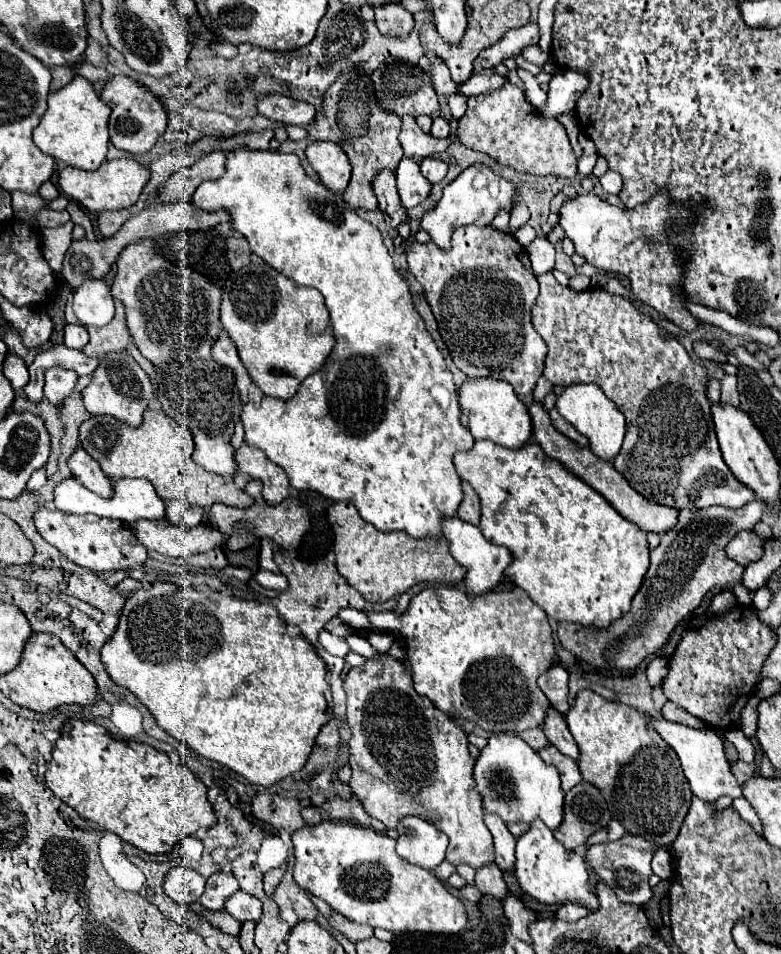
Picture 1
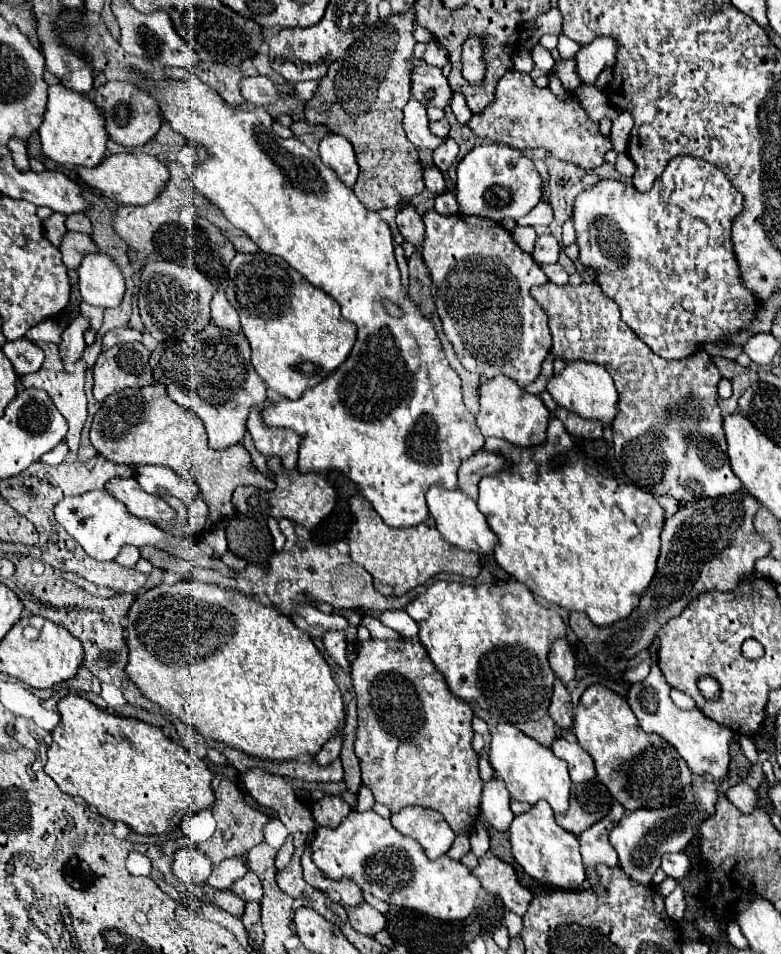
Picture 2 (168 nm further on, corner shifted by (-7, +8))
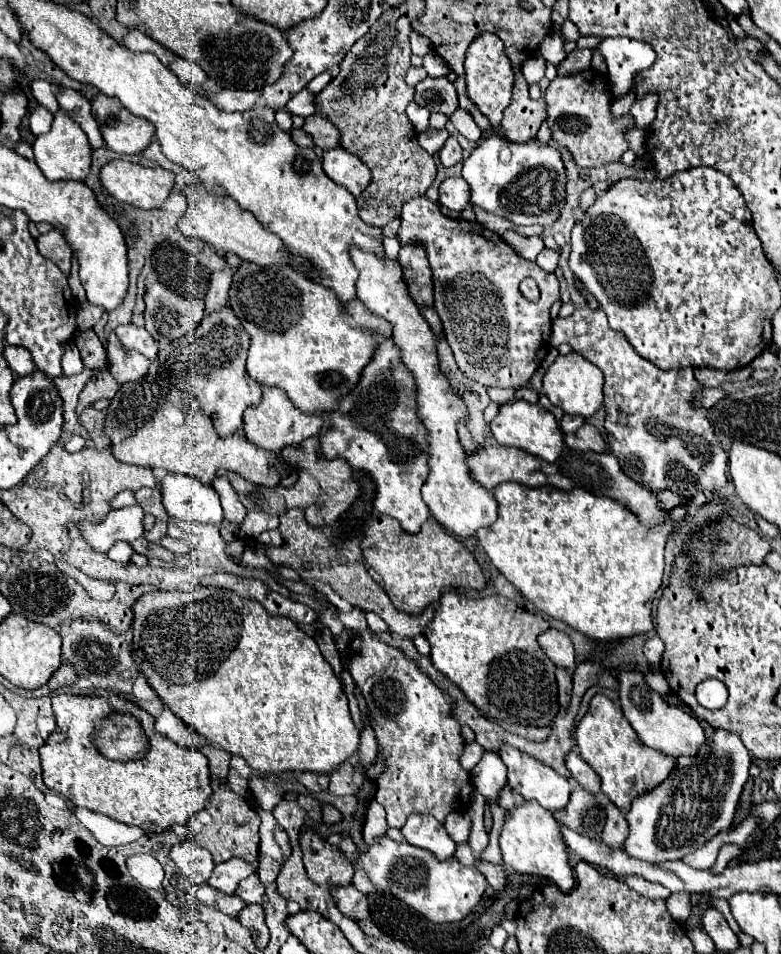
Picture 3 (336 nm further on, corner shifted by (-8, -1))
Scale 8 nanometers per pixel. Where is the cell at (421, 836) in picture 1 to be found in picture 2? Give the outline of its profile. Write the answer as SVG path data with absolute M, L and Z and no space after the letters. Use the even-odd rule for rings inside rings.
M403 808L399 814L391 814L391 824L401 834L415 838L425 848L429 860L447 854L455 840L455 832L449 828L445 818L431 808Z

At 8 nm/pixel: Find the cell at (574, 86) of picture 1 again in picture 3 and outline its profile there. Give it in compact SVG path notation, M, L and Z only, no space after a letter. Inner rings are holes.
M604 39L598 43L596 51L602 53L608 67L610 93L614 100L630 91L634 73L640 73L654 63L654 51L650 45L634 39Z

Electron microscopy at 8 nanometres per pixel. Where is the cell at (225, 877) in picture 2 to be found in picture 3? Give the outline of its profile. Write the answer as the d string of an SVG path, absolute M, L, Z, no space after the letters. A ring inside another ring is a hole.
M230 859L226 863L216 865L212 877L208 879L208 885L212 885L214 889L226 895L232 895L238 889L238 883L252 873L254 869L244 859Z

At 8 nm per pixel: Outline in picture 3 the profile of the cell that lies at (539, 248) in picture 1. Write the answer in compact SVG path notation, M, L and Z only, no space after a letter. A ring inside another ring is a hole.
M544 247L544 249L540 251L536 263L538 263L540 269L544 269L544 271L548 271L548 273L554 273L556 267L558 267L558 253L552 251L552 249L546 249L546 247Z

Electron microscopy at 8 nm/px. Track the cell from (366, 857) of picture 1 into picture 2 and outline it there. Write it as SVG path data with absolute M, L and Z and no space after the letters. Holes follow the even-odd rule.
M353 810L337 828L317 828L315 838L309 844L313 848L313 862L321 868L321 872L333 880L341 878L351 878L357 882L363 890L371 892L373 896L381 898L383 902L391 906L401 906L401 908L411 908L419 910L423 914L429 914L439 920L463 920L471 914L475 906L477 892L481 890L479 880L473 876L465 864L451 860L449 856L441 856L437 860L429 860L425 856L425 850L417 844L417 840L403 836L397 832L387 818L381 818L373 810L367 812L357 812Z

